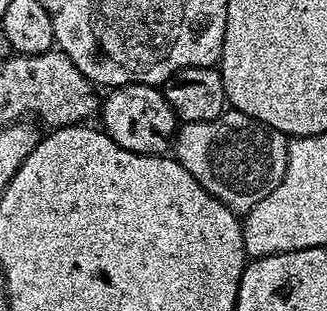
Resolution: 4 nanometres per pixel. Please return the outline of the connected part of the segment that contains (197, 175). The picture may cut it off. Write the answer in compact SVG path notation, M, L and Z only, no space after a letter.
M227 108L216 119L211 121L188 121L179 128L173 142L173 156L200 183L200 187L208 195L212 195L220 203L224 203L233 213L245 215L260 199L268 199L286 174L288 167L288 147L290 141L285 133L276 131L248 115L244 115L239 109Z

